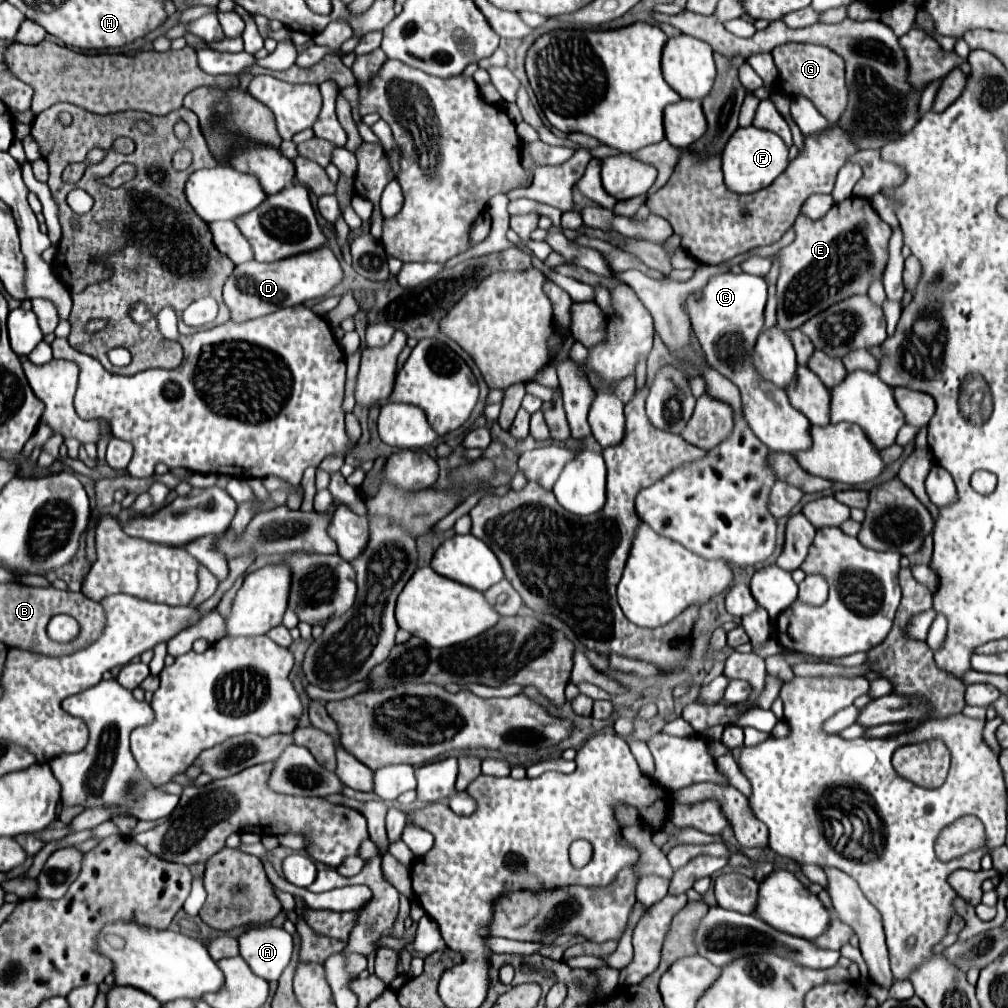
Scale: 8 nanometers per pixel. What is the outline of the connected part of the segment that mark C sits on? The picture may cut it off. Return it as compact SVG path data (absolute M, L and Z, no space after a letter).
M720 273L710 277L702 291L688 295L686 313L690 315L692 331L708 359L708 365L720 375L728 377L740 389L744 419L748 421L754 435L772 451L804 451L812 443L808 431L810 421L790 405L784 389L774 387L774 383L766 383L766 379L754 371L752 351L758 335L762 333L764 305L766 283L762 277L748 273Z

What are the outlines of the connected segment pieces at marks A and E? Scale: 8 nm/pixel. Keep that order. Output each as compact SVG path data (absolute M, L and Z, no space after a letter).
M260 925L244 931L238 937L240 957L266 981L278 981L292 957L292 935L282 927Z
M862 197L844 199L818 221L798 215L796 239L778 251L778 327L796 329L806 319L822 313L826 307L848 299L850 295L864 295L874 279L880 279L888 261L890 225L884 223L872 205Z

